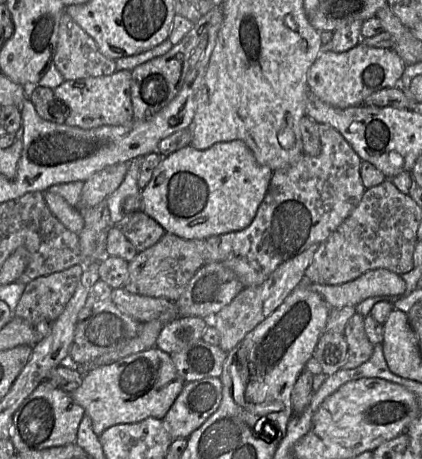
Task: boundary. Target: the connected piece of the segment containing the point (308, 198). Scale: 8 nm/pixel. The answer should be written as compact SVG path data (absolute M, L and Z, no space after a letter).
M320 123L318 129L321 141L319 155L310 156L303 152L295 162L274 170L267 193L259 205L252 223L243 230L207 238L204 264L221 262L235 273L244 288L260 285L279 265L299 255L312 244L324 242L350 215L366 191L360 175L362 159L334 127Z

